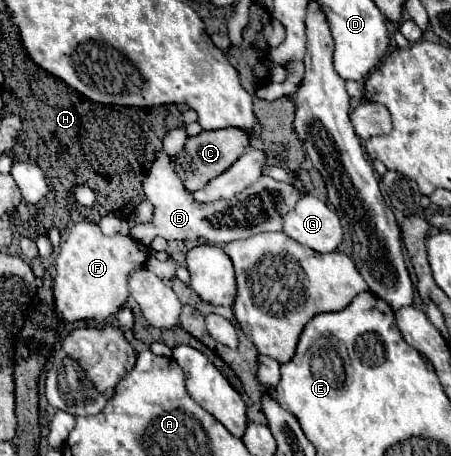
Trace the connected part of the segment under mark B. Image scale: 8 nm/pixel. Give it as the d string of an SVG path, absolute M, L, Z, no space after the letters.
M159 155L153 163L147 181L143 183L145 197L153 203L155 215L147 225L135 225L131 229L131 237L149 245L155 235L165 237L167 241L173 239L201 239L209 245L225 245L235 239L245 239L255 233L263 231L281 231L281 217L291 211L301 197L301 191L295 185L275 181L267 175L261 175L255 185L243 189L231 199L221 199L213 203L197 203L191 193L183 187L179 175L175 173L173 165L167 157Z

